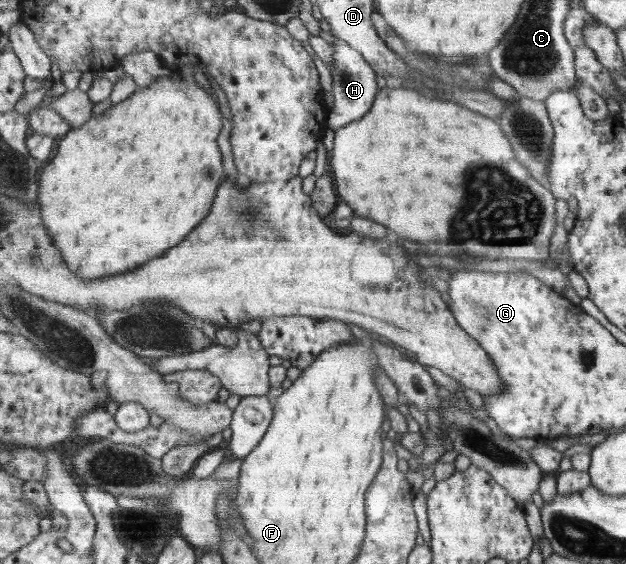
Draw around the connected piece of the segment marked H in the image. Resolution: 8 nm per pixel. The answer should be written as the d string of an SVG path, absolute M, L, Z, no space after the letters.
M336 39L332 42L335 46L334 68L331 68L332 90L333 90L333 109L329 111L328 126L333 130L342 128L351 122L360 120L368 114L373 107L378 88L377 72L366 62L364 56L355 48L352 48L348 42L342 39Z

